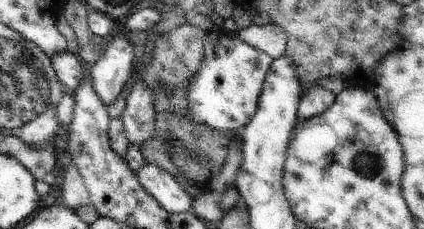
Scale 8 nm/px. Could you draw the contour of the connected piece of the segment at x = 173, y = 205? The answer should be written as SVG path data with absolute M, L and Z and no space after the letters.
M146 162L136 173L141 185L169 213L191 211L192 197L169 172L156 162Z

